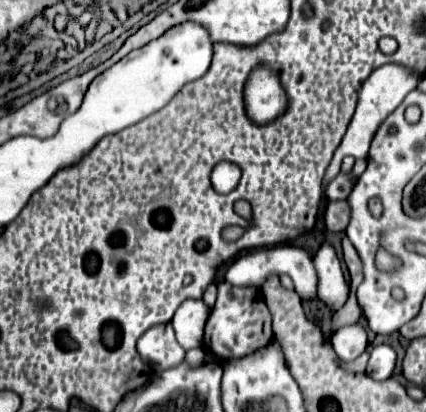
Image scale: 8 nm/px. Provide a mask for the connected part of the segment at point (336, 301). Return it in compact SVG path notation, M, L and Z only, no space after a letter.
M327 242L323 243L313 256L313 263L319 278L319 298L333 310L339 310L347 302L349 286L345 284L335 248Z

